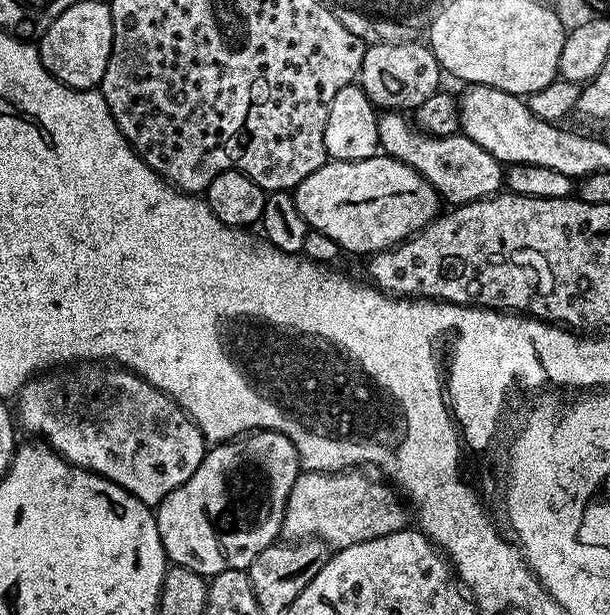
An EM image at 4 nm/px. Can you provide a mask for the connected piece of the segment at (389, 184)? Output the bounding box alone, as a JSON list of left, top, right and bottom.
[293,155,441,255]

